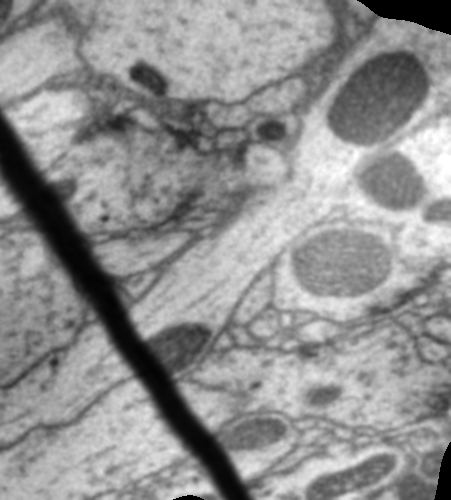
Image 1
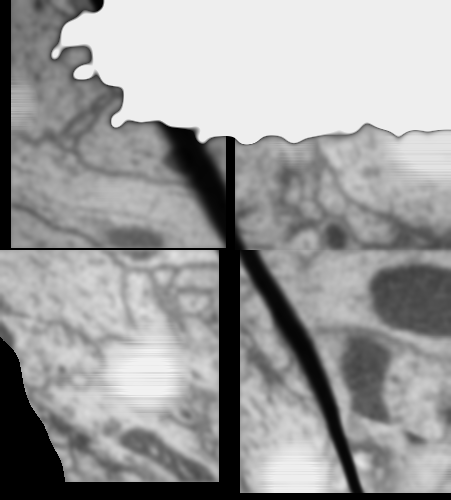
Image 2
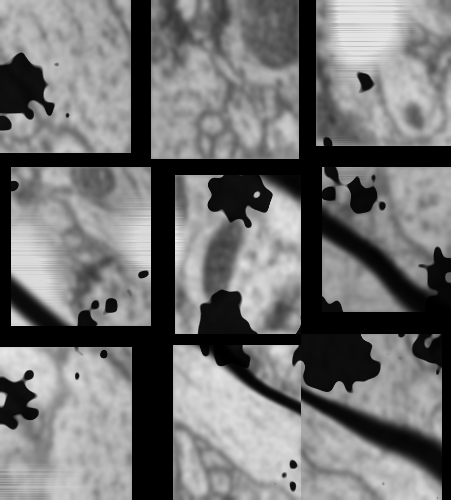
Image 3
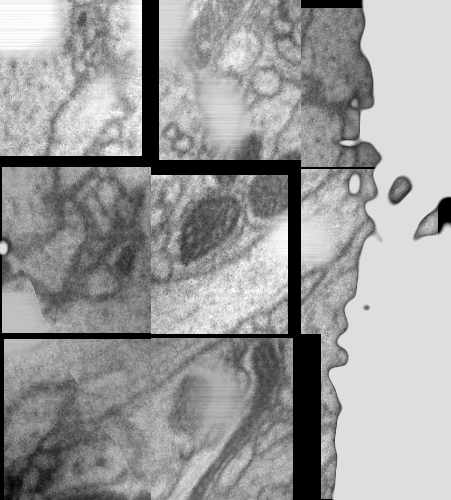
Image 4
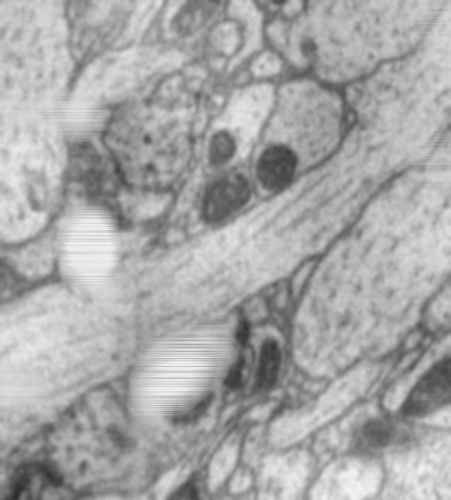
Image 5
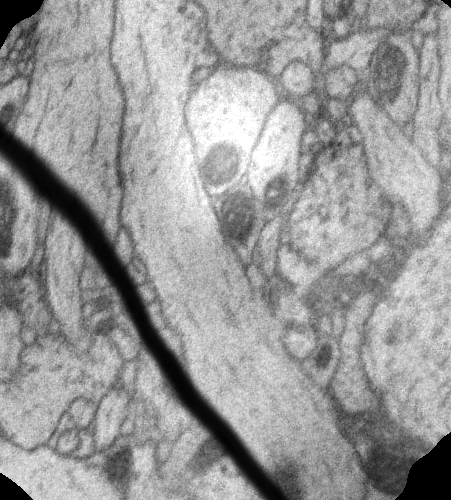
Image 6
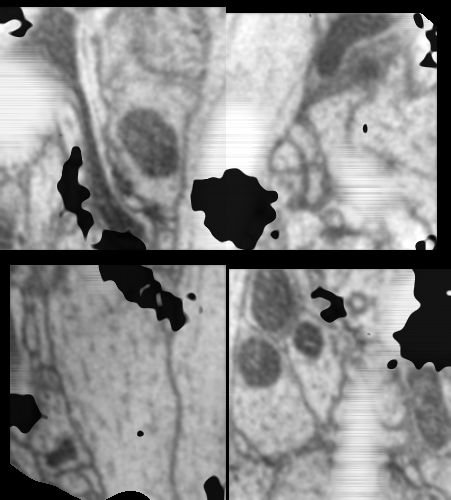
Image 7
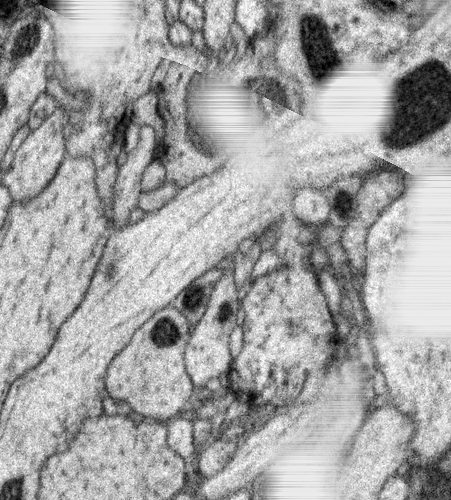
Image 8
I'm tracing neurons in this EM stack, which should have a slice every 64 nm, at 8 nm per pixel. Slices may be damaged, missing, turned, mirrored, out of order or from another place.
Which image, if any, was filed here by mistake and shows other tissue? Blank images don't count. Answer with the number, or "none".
none

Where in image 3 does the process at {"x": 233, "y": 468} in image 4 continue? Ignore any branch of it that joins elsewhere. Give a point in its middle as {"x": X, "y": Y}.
{"x": 242, "y": 111}

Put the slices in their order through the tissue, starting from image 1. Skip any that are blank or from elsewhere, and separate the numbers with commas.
1, 2, 8, 3, 6, 5, 7, 4

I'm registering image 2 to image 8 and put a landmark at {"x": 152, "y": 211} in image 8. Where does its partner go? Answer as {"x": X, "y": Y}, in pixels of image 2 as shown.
{"x": 186, "y": 268}

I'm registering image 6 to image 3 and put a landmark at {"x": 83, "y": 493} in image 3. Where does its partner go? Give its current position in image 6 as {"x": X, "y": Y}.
{"x": 439, "y": 276}

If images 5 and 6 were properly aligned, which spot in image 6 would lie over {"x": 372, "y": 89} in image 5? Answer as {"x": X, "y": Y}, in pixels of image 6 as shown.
{"x": 197, "y": 40}

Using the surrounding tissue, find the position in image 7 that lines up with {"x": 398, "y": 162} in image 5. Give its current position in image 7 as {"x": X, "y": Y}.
{"x": 188, "y": 453}

